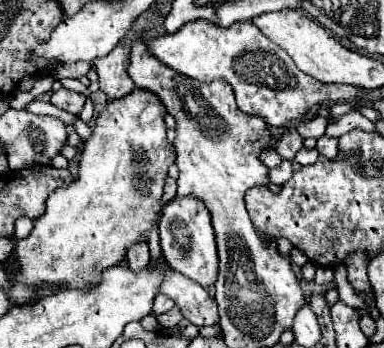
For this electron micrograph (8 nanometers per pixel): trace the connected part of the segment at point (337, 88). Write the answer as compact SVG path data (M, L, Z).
M195 21L183 25L173 35L147 39L145 45L161 63L191 79L225 79L233 87L237 107L245 113L265 117L265 121L273 127L295 123L293 119L305 119L305 115L315 109L315 105L351 101L365 91L352 85L323 84L313 77L307 77L301 69L297 69L293 59L279 45L267 39L251 21L231 27L209 25L209 21Z

